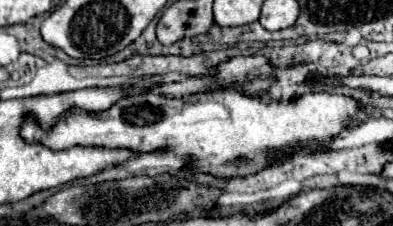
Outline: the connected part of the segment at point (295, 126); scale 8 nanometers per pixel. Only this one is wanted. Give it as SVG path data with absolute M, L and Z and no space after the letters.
M238 89L208 91L208 93L188 95L182 99L168 99L162 95L146 93L146 95L120 99L116 105L112 105L104 113L88 113L82 109L70 109L48 131L40 129L32 119L26 119L24 127L20 129L20 135L28 143L40 141L50 149L68 149L72 145L90 145L90 147L106 147L106 149L128 147L134 151L156 153L156 155L188 153L198 159L194 165L190 165L190 169L194 173L204 171L204 173L214 173L216 177L236 177L236 175L244 177L244 175L258 173L260 169L274 163L266 157L268 151L280 151L286 145L310 143L310 141L328 145L336 133L340 133L344 127L348 127L350 119L354 119L358 111L360 111L360 107L358 107L356 99L344 97L344 95L328 95L328 93L306 93L306 95L294 97L290 101L270 101L270 103L266 103L260 97L248 97Z

